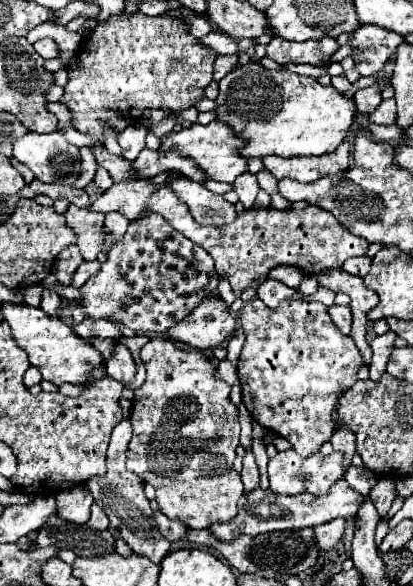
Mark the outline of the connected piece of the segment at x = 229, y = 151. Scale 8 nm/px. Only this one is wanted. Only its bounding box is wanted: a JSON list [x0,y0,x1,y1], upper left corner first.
[159,121,247,183]

